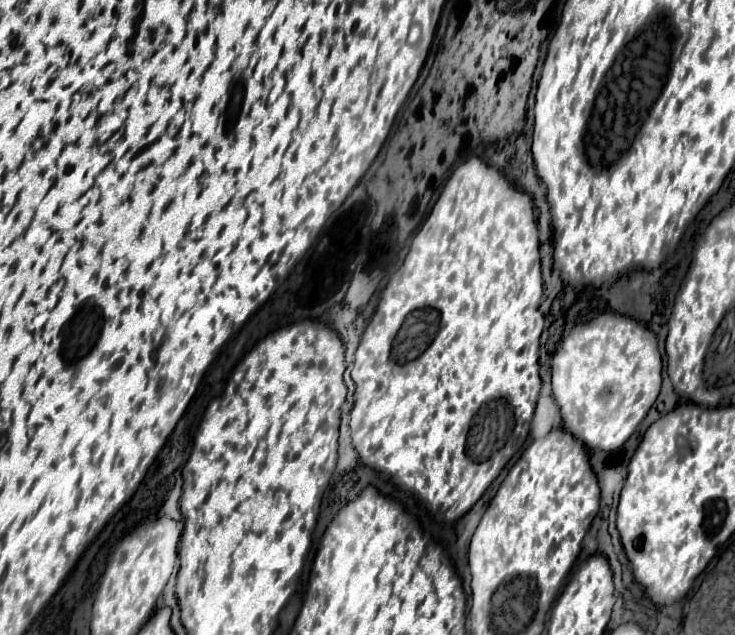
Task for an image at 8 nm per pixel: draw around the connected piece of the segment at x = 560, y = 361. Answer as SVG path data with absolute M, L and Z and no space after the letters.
M603 314L583 326L575 326L571 334L561 340L561 348L557 348L553 356L551 372L553 396L561 408L563 428L577 436L589 450L611 452L621 448L647 416L661 390L661 356L655 334L637 320L617 314Z

